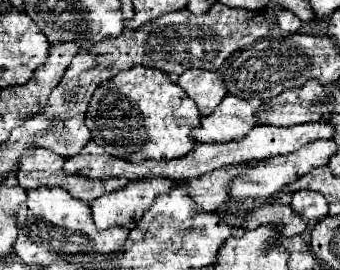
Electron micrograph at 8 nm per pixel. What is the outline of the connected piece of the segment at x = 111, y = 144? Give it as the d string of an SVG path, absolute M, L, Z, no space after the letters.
M137 65L129 71L115 75L113 79L103 81L95 89L85 115L85 125L91 131L91 139L99 147L103 147L109 155L119 157L127 163L145 163L145 161L171 161L187 155L197 145L191 135L201 123L197 105L183 93L183 89L179 89L177 83L171 81L167 73Z

